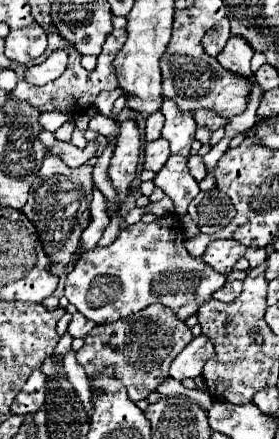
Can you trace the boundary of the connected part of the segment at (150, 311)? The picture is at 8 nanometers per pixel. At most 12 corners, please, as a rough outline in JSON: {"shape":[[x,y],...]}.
{"shape":[[153,304],[95,326],[77,362],[89,382],[105,366],[137,402],[191,338]]}

